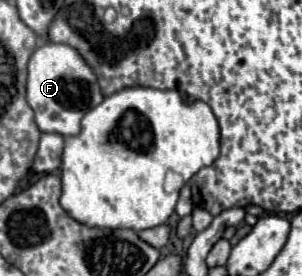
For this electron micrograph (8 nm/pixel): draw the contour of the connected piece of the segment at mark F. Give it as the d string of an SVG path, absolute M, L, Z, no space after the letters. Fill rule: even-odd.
M46 42L36 48L28 62L28 104L32 106L36 124L42 132L76 136L84 114L102 100L104 96L100 92L98 78L76 48L56 42Z

